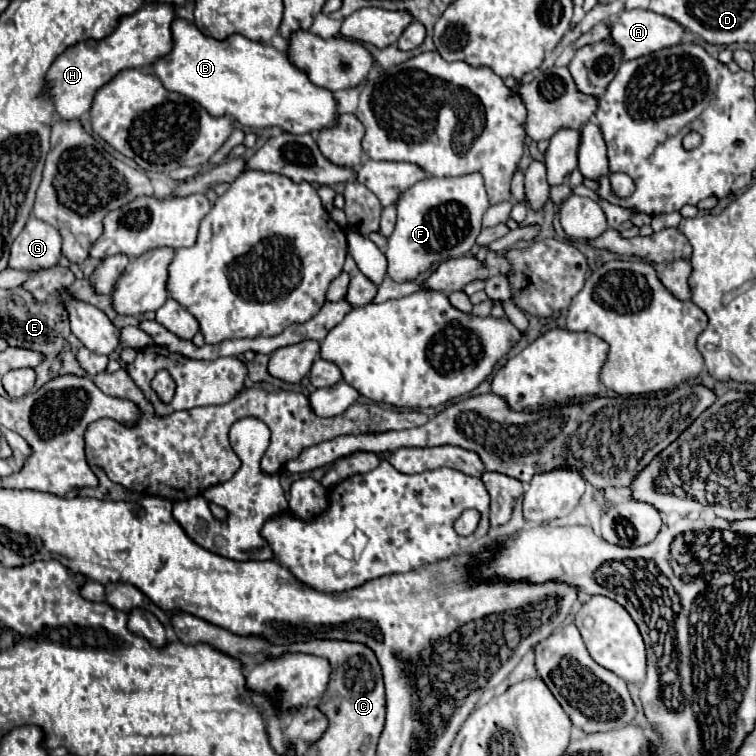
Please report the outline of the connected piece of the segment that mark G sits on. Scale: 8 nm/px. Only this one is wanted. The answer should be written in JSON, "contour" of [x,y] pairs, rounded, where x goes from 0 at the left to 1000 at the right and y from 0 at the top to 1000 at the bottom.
{"contour":[[[41,287],[28,311],[15,324],[12,353],[28,358],[54,358],[73,353],[81,340],[81,311],[65,295]]]}

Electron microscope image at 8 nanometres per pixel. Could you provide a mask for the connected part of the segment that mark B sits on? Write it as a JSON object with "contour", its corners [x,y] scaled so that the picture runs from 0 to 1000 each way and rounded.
{"contour":[[[229,25],[226,46],[229,65],[224,73],[208,78],[200,86],[202,99],[208,99],[218,118],[255,131],[269,144],[274,144],[276,152],[311,155],[324,168],[372,168],[380,176],[411,176],[430,168],[440,168],[446,163],[446,136],[438,120],[414,112],[401,94],[385,86],[377,70],[356,60],[329,54],[321,46],[303,46],[295,54],[274,49],[258,36],[258,30],[250,30],[247,25]]]}

